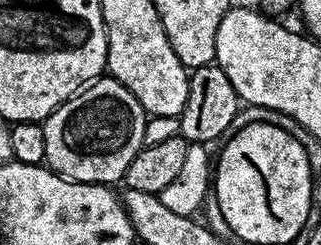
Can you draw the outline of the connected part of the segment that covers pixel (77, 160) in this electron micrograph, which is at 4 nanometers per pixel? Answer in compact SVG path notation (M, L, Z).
M100 77L87 84L63 104L43 123L45 133L45 163L57 175L71 179L74 183L102 183L115 185L124 178L129 163L145 146L149 116L143 106L116 79Z

